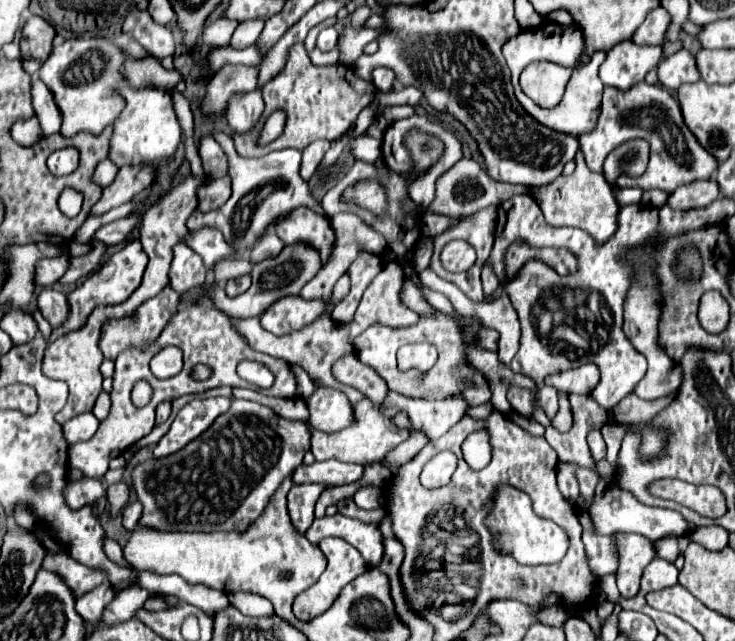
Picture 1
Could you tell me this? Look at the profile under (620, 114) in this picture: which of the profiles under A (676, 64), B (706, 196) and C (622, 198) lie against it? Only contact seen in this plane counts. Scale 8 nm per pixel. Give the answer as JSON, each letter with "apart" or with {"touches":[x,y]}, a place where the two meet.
{"A":{"touches":[667,89]},"B":{"touches":[690,182]},"C":{"touches":[631,187]}}

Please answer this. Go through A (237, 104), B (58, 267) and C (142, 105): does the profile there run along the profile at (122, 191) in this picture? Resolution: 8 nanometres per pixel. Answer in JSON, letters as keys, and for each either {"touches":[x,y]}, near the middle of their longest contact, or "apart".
{"A":"apart","B":"apart","C":{"touches":[147,163]}}

